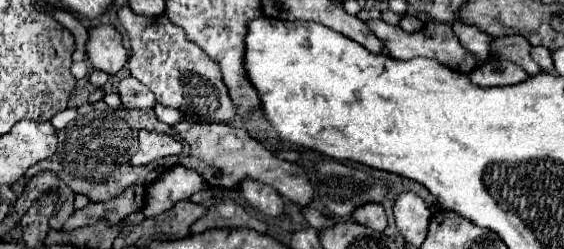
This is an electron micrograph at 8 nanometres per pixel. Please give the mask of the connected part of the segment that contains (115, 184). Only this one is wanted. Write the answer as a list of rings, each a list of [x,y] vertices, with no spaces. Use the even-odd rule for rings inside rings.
[[[100,103],[96,109],[80,111],[74,121],[70,121],[64,129],[56,131],[58,149],[52,159],[30,167],[24,175],[24,181],[28,183],[34,175],[50,171],[60,177],[76,195],[82,193],[92,203],[110,201],[134,183],[152,183],[156,179],[154,169],[150,171],[148,167],[132,167],[128,163],[128,159],[136,153],[140,129],[169,134],[173,132],[172,126],[156,119],[152,109],[110,109]]]

